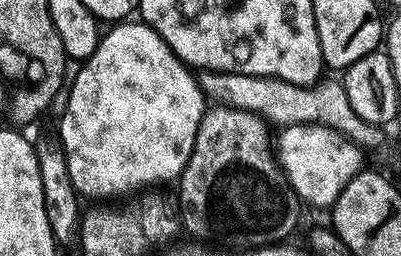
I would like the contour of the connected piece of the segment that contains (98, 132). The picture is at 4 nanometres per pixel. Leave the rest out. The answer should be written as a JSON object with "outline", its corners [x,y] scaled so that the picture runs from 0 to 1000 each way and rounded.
{"outline":[[[307,78],[279,98],[274,125],[249,145],[232,219],[222,219],[200,258],[207,262],[190,289],[185,277],[182,301],[175,309],[170,414],[152,438],[150,461],[157,465],[150,469],[147,512],[142,512],[147,566],[157,574],[162,625],[172,641],[172,703],[182,703],[182,734],[190,750],[209,777],[262,773],[297,750],[317,750],[342,727],[367,734],[379,719],[397,715],[392,707],[416,711],[424,695],[426,707],[444,699],[481,594],[481,563],[491,547],[491,500],[501,484],[511,441],[511,410],[506,414],[506,398],[511,402],[509,359],[496,340],[494,301],[479,285],[466,246],[454,242],[421,188],[421,172],[411,172],[401,137],[382,105],[369,102],[364,86],[354,78]]]}

